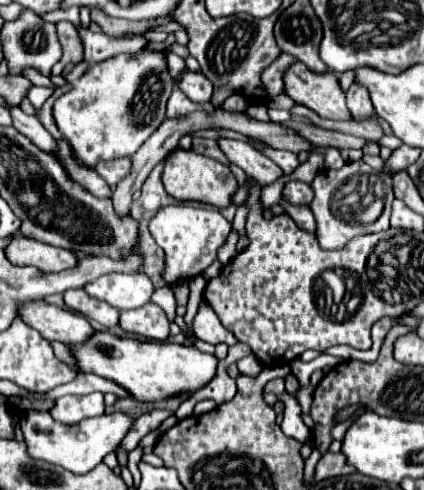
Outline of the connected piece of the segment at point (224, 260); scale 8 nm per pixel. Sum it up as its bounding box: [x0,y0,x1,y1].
[217,230,239,266]

